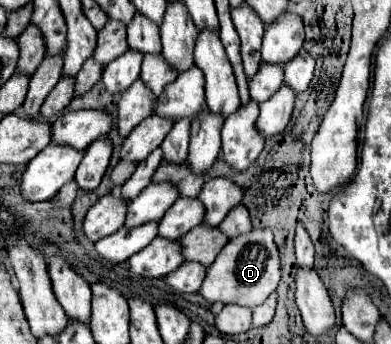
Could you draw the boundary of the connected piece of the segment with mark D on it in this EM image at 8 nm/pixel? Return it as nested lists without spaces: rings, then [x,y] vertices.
[[[253,229],[245,235],[231,239],[221,249],[213,265],[207,269],[199,295],[211,305],[223,303],[223,305],[243,305],[253,309],[261,305],[277,289],[279,277],[281,277],[279,253],[273,243],[273,233],[269,229]]]

